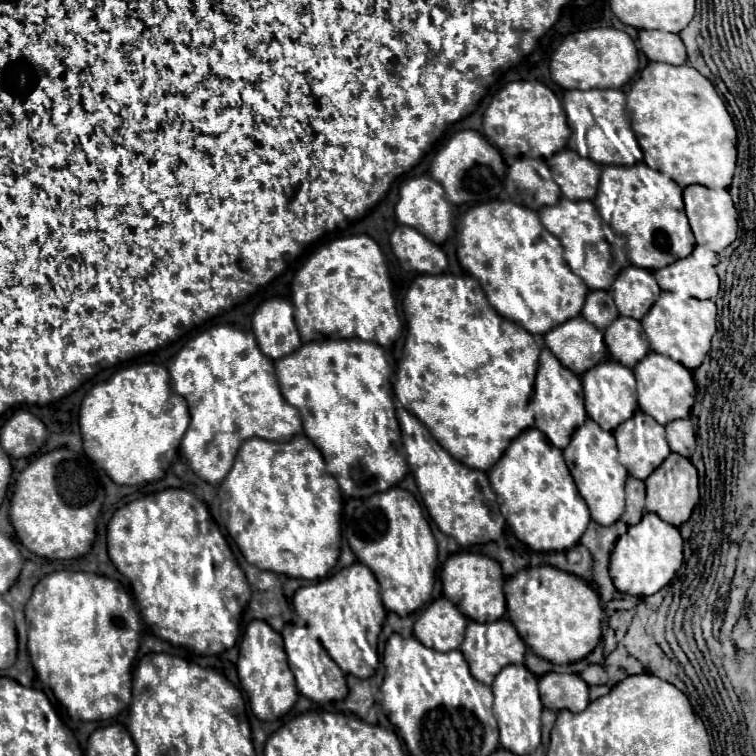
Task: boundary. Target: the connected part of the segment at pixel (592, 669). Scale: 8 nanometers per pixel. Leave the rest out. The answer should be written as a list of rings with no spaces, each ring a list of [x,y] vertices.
[[[589,665],[583,673],[581,673],[581,679],[593,687],[593,685],[605,685],[607,683],[607,673],[601,665]]]

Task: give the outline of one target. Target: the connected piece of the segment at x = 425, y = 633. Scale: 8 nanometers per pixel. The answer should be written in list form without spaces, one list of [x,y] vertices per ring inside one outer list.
[[[445,597],[435,599],[417,619],[413,635],[425,647],[437,651],[459,649],[463,633],[467,627],[467,617]]]

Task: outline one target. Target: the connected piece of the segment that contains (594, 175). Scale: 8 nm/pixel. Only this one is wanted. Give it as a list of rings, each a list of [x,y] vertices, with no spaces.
[[[563,149],[547,159],[553,181],[561,187],[561,193],[571,201],[595,199],[601,167],[591,159],[579,157],[571,149]]]

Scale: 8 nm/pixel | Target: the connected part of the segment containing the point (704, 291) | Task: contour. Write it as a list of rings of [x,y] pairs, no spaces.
[[[693,255],[679,259],[653,275],[663,291],[685,293],[695,299],[715,299],[719,293],[719,277],[715,267],[701,267]]]

